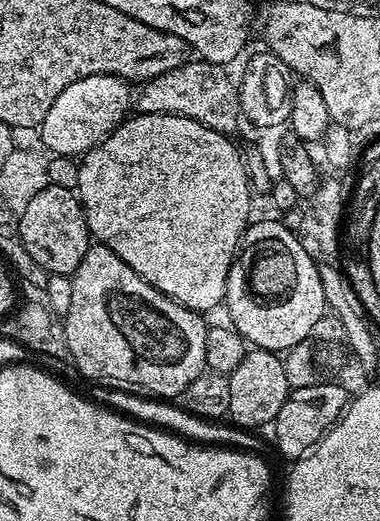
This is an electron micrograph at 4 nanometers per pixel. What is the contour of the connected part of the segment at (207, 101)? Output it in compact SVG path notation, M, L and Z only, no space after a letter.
M201 59L187 60L170 73L147 80L139 95L137 92L135 96L135 108L139 114L190 117L216 132L232 135L242 123L242 112L239 90L225 71L221 64Z

